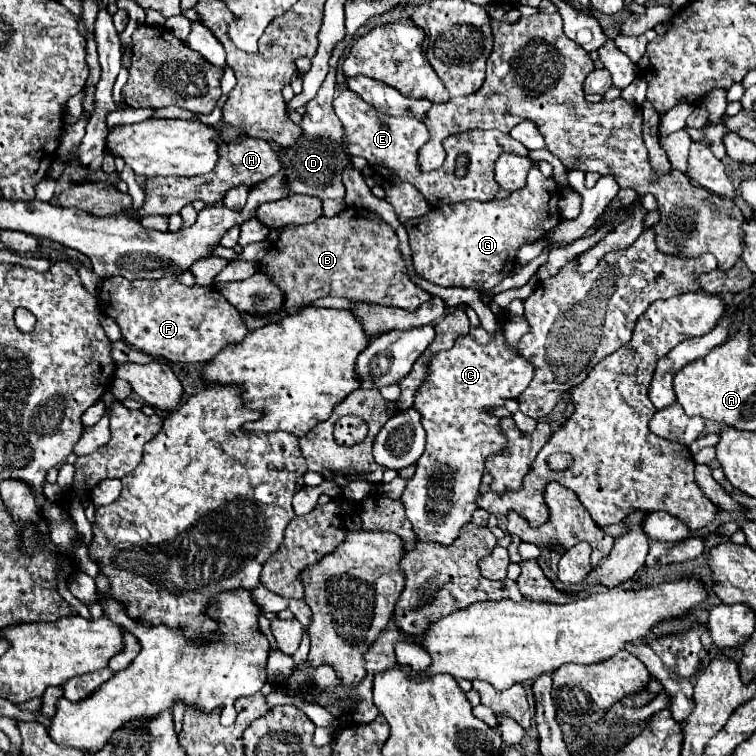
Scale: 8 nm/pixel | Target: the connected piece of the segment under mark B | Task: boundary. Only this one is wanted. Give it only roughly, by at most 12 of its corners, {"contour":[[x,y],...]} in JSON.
{"contour":[[372,210],[284,230],[260,260],[296,314],[324,296],[430,294]]}

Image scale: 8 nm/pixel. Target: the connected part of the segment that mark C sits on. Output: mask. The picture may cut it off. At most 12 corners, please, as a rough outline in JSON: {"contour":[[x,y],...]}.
{"contour":[[470,328],[430,362],[412,408],[426,452],[400,500],[420,542],[448,546],[478,508],[488,414],[532,364]]}

